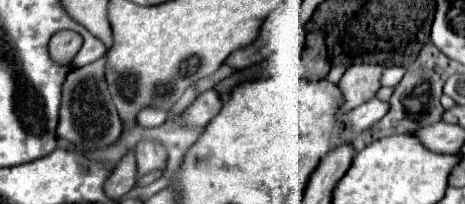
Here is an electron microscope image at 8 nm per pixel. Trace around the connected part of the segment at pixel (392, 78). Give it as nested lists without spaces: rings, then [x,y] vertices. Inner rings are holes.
[[[398,66],[386,68],[384,76],[380,78],[381,88],[390,88],[393,94],[394,88],[400,82],[400,78],[402,78],[402,74],[404,74],[404,68],[398,68]]]

